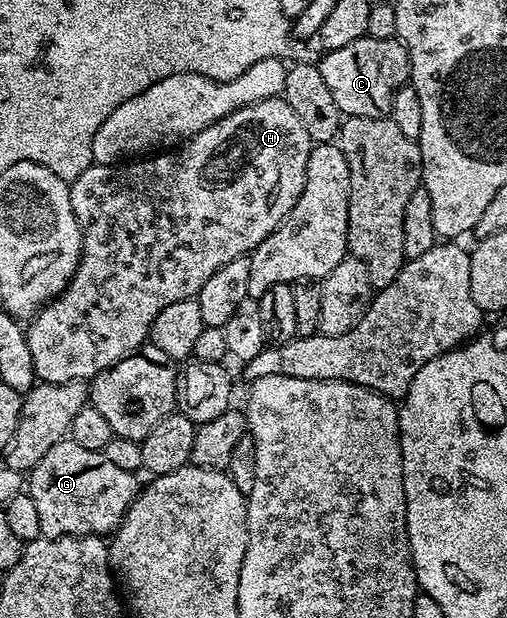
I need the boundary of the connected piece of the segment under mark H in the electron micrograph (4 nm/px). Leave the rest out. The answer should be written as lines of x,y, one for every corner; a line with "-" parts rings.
282,96
258,100
254,104
246,104
220,120
202,128
192,138
183,143
184,150
177,149
176,155
172,152
156,152
151,156
141,157
139,160
128,160
123,164
114,166
97,166
95,164
86,168
82,176
78,176
70,183
70,204
74,208
74,216
80,225
82,232
82,252
80,253
80,263
74,272
72,279
68,281
68,286
58,297
46,303
37,314
32,315
26,326
28,343
30,344
30,360
34,360
34,372
40,382
53,382
62,384
63,382
78,382
90,380
98,372
110,368
118,360
125,358
127,354
139,351
143,342
149,341
152,325
162,312
162,308
170,308
178,300
195,298
199,294
202,284
222,268
222,264
230,264
230,260
251,255
252,251
279,228
290,208
302,196
302,188
306,184
306,164
310,160
310,152
314,143
310,132
298,120
294,108
286,104

